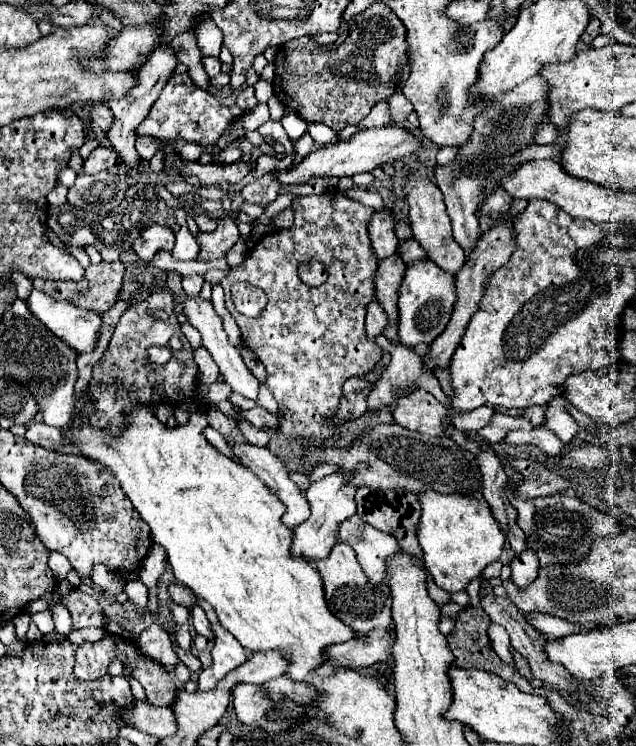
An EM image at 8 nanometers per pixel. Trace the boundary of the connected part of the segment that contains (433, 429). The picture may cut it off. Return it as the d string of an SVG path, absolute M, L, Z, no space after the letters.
M414 390L412 394L396 402L392 416L396 424L402 424L408 430L446 436L446 432L442 430L442 422L450 420L450 408L440 404L432 394Z

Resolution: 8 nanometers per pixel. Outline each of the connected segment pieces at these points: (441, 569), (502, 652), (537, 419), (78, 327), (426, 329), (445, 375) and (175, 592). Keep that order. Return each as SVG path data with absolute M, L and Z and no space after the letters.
M428 490L428 494L420 494L420 504L422 504L422 518L418 524L418 540L420 548L424 552L424 566L432 574L434 582L448 590L448 592L460 592L468 586L468 582L476 576L482 574L482 570L500 558L502 554L502 544L504 544L504 534L498 526L498 522L492 518L492 510L484 500L478 500L474 496L464 496L464 494L436 494L436 490Z
M492 622L488 628L488 636L499 658L506 664L513 663L512 654L510 654L510 638L505 628Z
M547 403L543 405L535 405L526 409L506 409L497 406L494 408L494 411L502 414L508 414L510 416L524 416L530 420L533 427L536 427L543 423L547 405Z
M32 290L26 300L30 312L58 338L76 352L92 352L96 346L102 318L96 312L74 306L72 302L56 302L40 290Z
M430 258L420 262L410 262L404 272L404 282L400 284L400 298L398 298L398 312L400 312L400 340L404 346L416 346L420 342L432 344L440 332L444 332L452 306L456 302L456 278L440 270Z
M448 368L438 369L437 372L435 372L443 392L446 394L446 396L451 397L453 395L453 389L449 374Z
M168 584L168 592L170 592L170 598L180 604L180 606L194 606L196 604L196 596L192 594L190 588L186 586L180 586L180 584Z

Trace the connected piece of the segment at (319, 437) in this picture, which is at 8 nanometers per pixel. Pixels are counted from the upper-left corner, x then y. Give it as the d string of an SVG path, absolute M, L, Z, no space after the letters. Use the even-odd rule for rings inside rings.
M328 190L320 196L300 196L294 200L292 210L294 226L262 236L250 248L244 262L232 268L220 284L226 294L226 308L242 330L242 342L256 352L256 356L268 370L266 386L278 402L280 432L292 440L312 440L316 444L324 444L330 438L340 436L334 416L340 406L342 384L350 376L364 376L372 372L382 358L382 348L376 346L376 342L370 342L364 330L366 308L372 300L376 300L374 278L378 258L372 250L372 242L368 236L368 222L374 210L346 198L340 190ZM308 260L318 260L326 266L328 280L322 286L310 288L298 278L298 266ZM234 282L250 282L264 290L264 294L268 296L268 306L260 316L248 318L242 316L234 306L230 306L230 286Z

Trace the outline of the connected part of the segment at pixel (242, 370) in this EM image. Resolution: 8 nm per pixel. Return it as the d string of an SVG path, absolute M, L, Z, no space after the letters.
M186 296L182 308L184 308L184 314L186 314L188 322L202 334L202 344L208 348L208 352L212 354L214 362L218 364L220 372L224 374L224 382L228 382L234 392L238 392L238 394L242 394L242 396L246 396L246 398L250 398L250 400L256 400L256 398L258 398L260 382L258 382L258 380L254 378L254 374L246 368L246 364L244 364L242 356L240 356L238 348L228 342L228 336L226 336L224 326L222 326L222 318L216 314L212 302L210 302L210 300L204 300L202 296Z

